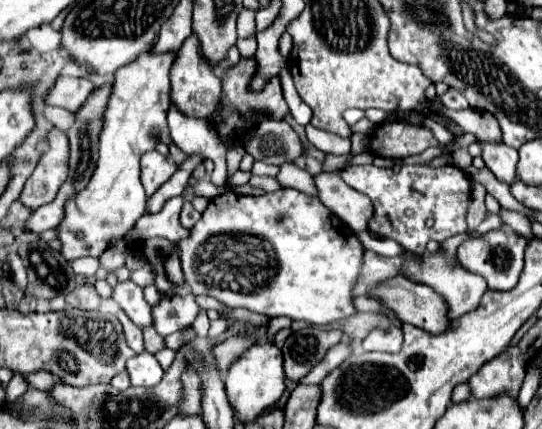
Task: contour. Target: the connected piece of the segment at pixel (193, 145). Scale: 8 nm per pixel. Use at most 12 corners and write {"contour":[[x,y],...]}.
{"contour":[[174,103],[168,127],[186,153],[214,161],[212,183],[226,185],[226,147],[204,119]]}

